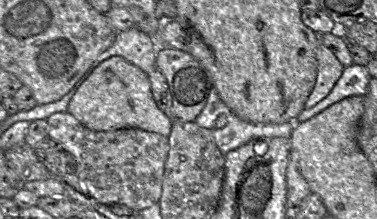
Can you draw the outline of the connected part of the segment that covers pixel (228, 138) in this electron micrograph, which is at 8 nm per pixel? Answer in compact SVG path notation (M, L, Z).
M215 87L211 88L206 105L194 122L212 134L224 156L252 139L290 138L294 127L294 122L250 123L240 119L224 104Z

